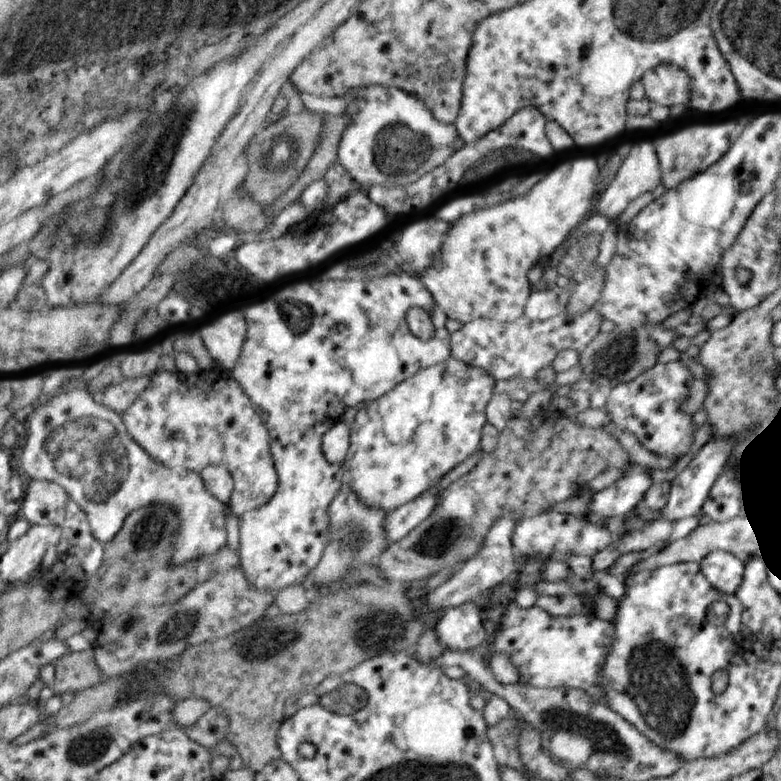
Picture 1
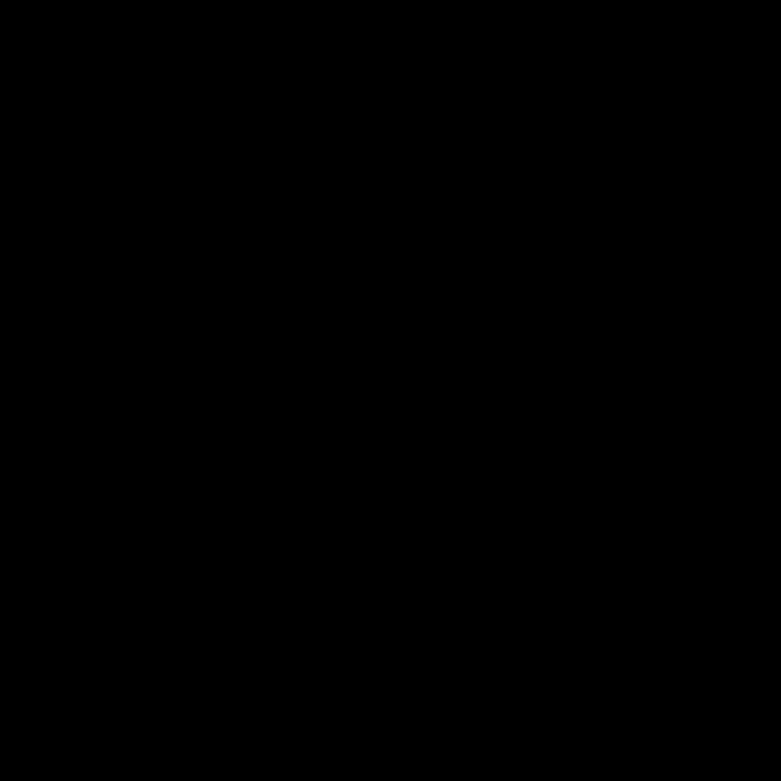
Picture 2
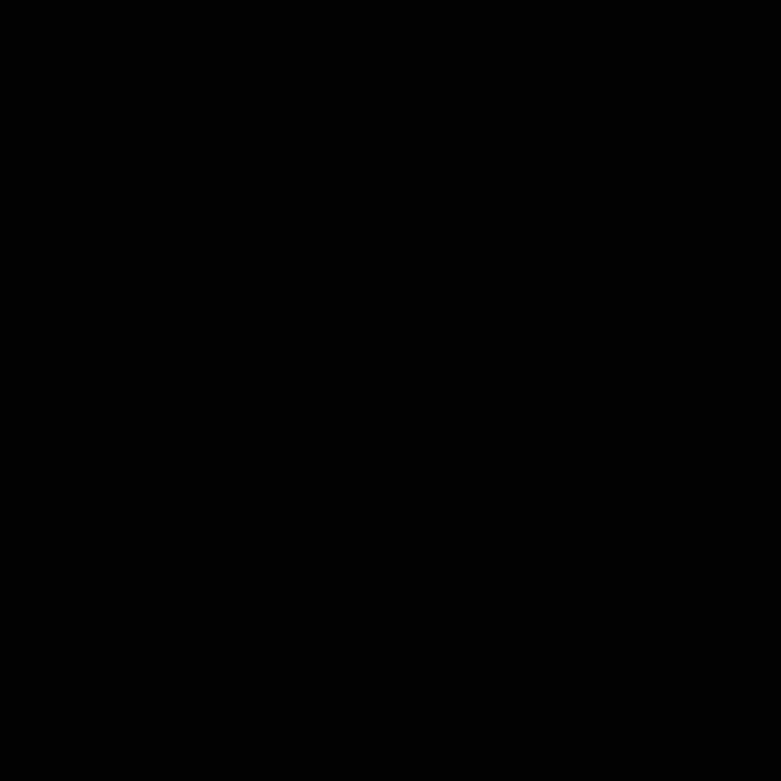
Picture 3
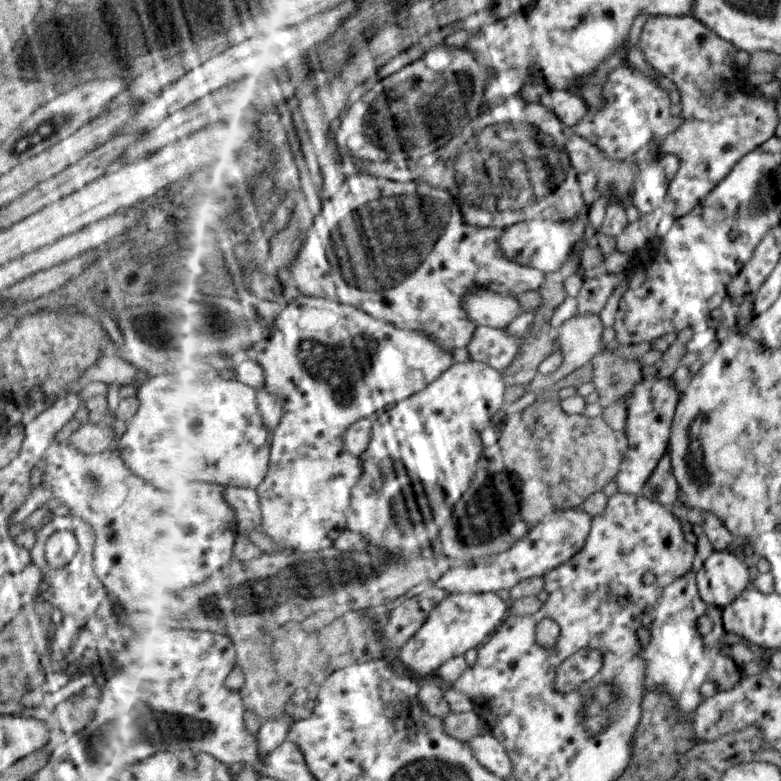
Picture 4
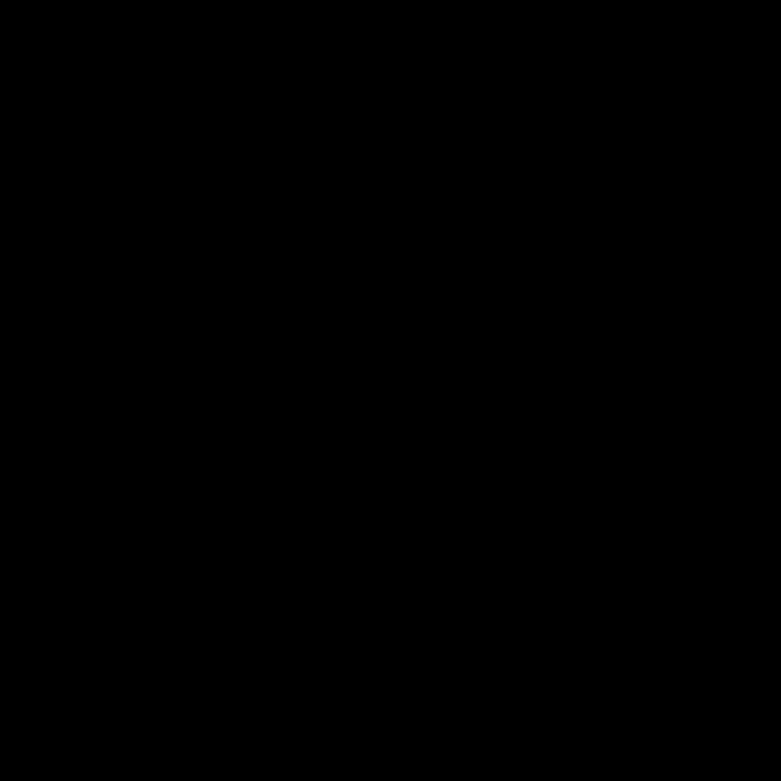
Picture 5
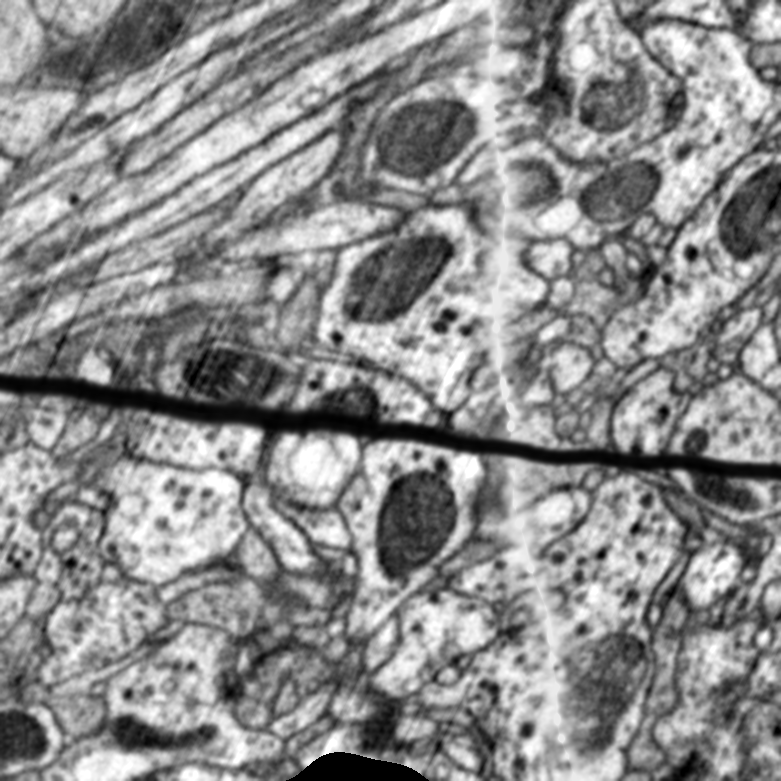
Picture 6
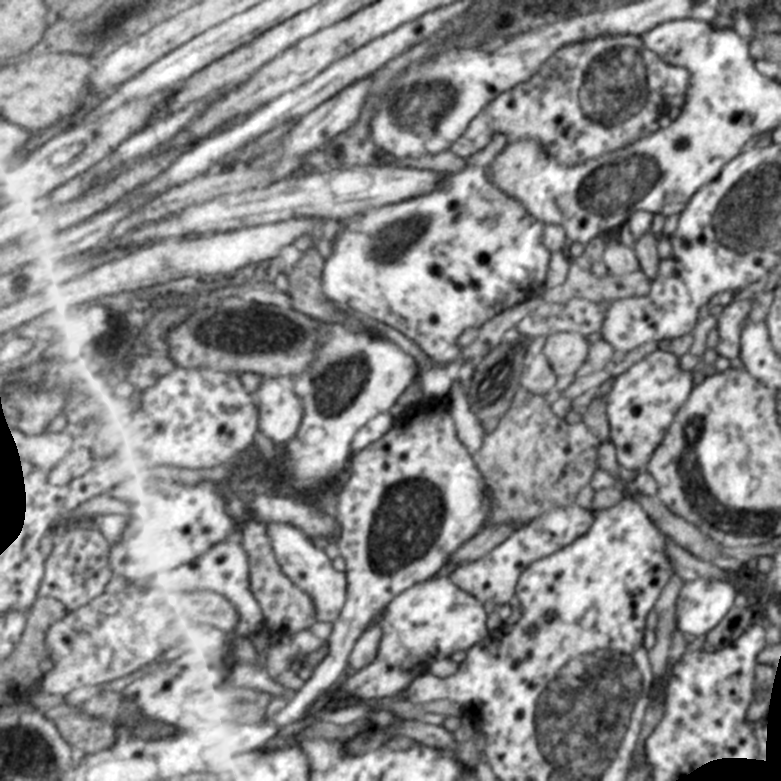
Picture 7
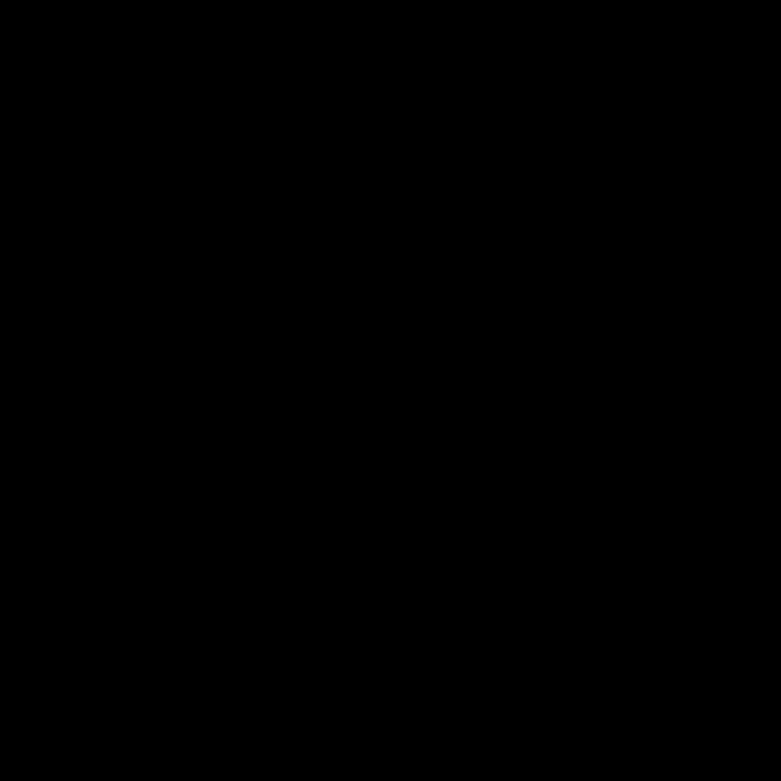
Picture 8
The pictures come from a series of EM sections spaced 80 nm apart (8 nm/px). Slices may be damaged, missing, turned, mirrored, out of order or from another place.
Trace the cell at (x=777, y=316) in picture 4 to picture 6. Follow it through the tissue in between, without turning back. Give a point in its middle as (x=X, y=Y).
(x=759, y=360)

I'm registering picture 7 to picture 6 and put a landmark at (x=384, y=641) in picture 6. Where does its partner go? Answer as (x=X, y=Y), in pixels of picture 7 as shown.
(x=378, y=635)

